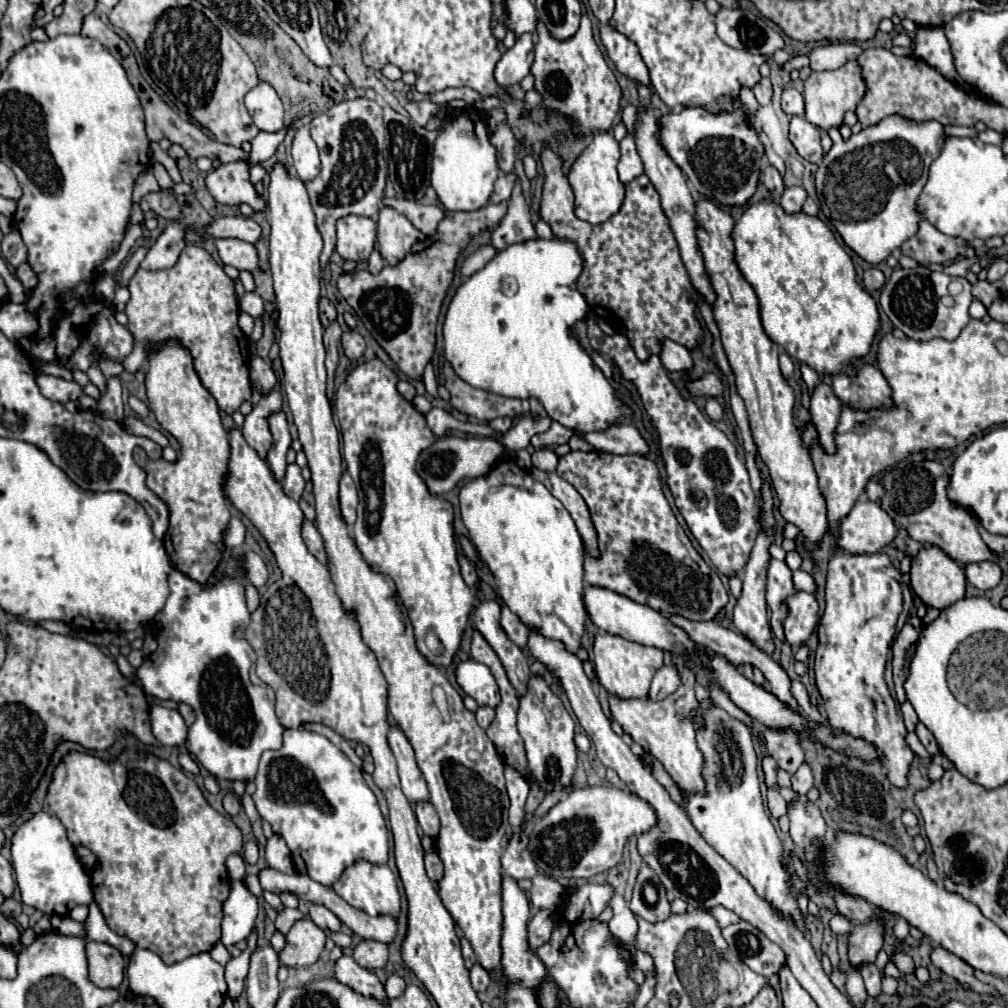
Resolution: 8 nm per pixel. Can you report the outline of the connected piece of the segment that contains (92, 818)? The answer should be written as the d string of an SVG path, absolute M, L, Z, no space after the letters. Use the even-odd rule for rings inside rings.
M132 749L124 751L122 755L118 755L118 761L114 761L114 769L112 769L112 763L106 763L90 753L70 751L64 759L60 759L60 763L56 765L56 769L52 773L52 781L50 781L48 793L46 793L46 803L48 803L50 811L56 817L60 817L60 821L68 829L68 839L72 841L72 845L84 845L98 855L98 867L90 875L92 887L94 887L94 901L98 903L98 907L104 913L106 923L108 923L108 927L112 927L112 931L128 937L130 941L136 943L136 947L144 947L144 949L154 951L156 955L162 957L164 963L176 963L176 961L182 961L190 955L210 951L218 943L218 939L220 939L220 907L230 891L230 877L226 873L224 861L230 853L242 851L242 833L232 823L230 817L220 815L218 811L214 811L208 805L208 801L204 799L204 795L194 779L190 779L182 771L174 769L166 759L156 759L154 755L146 755L146 751L132 751Z

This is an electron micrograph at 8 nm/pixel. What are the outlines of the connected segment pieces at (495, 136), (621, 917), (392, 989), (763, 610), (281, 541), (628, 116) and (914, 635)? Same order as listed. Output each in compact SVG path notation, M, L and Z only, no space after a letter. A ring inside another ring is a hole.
M508 123L496 125L490 139L498 151L498 163L500 163L502 173L512 173L514 161L516 161L516 155L514 155L514 143L516 141L514 141L514 133L512 133L510 125Z
M612 895L610 907L614 909L614 917L612 917L612 921L608 923L610 933L632 945L632 939L634 939L634 935L636 935L636 919L634 919L632 911L628 909L626 901L624 901L620 895Z
M390 975L388 981L384 983L384 989L386 989L386 995L388 995L390 999L400 997L400 995L404 993L404 979L398 977L398 975Z
M764 485L762 489L762 497L764 497L764 531L758 535L756 539L756 545L752 549L752 555L746 563L746 569L742 573L742 597L738 599L736 607L734 607L734 625L736 629L746 637L750 639L752 643L756 643L756 647L760 647L762 651L766 653L774 653L776 645L772 641L772 629L770 629L770 621L768 621L768 605L766 605L766 597L764 597L764 585L766 585L766 569L768 569L768 561L770 561L770 555L768 555L768 545L774 541L774 515L772 515L772 491L768 485Z
M230 429L230 461L224 477L224 491L234 507L260 529L274 553L310 553L300 537L304 515L298 503L284 495L282 485L274 479L266 461L260 459L258 453L246 443L240 429Z
M626 105L624 111L622 111L622 121L626 123L626 127L628 127L630 133L634 133L634 123L636 123L636 119L638 119L638 109L636 109L634 105Z
M906 623L900 629L900 633L894 637L894 643L892 643L892 671L894 671L894 685L896 685L898 703L906 701L906 693L904 693L902 681L906 679L906 663L914 655L916 639L918 639L918 631L912 625Z

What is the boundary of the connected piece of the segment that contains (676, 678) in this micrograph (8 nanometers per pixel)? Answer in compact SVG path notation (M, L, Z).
M672 663L672 665L664 665L656 671L654 679L652 679L652 687L650 687L650 697L652 699L664 699L666 695L672 695L672 691L678 689L680 685L680 673L678 673L678 667Z

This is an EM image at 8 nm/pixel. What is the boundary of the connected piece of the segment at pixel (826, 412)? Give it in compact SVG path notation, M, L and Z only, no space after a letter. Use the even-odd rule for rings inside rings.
M820 381L812 389L810 415L812 415L812 423L816 425L816 431L820 435L820 445L824 447L824 451L836 451L834 429L836 429L836 423L840 417L840 409L842 409L842 403L834 395L832 387Z

